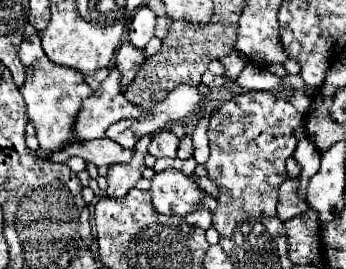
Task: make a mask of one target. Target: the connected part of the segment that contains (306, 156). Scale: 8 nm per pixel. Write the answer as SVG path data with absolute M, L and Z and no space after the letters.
M304 138L298 142L294 158L300 162L302 172L300 172L300 188L302 188L302 196L306 194L306 182L310 180L310 176L318 170L320 166L320 150L316 148L316 144L310 138Z

